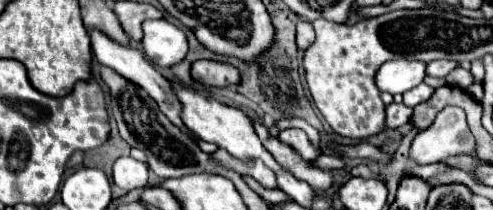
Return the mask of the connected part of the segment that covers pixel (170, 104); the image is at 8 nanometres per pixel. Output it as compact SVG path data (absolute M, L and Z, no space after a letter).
M91 31L91 47L93 47L93 53L95 53L95 59L105 65L105 67L111 67L115 73L119 73L121 77L125 77L127 81L139 85L141 89L147 91L149 97L157 99L157 105L161 109L161 113L177 127L181 127L181 133L187 133L191 135L187 129L185 129L185 123L181 123L181 103L177 101L177 95L169 83L169 79L165 79L147 59L145 55L139 51L139 49L133 49L133 47L121 47L119 43L113 43L107 35L103 35L101 31Z

